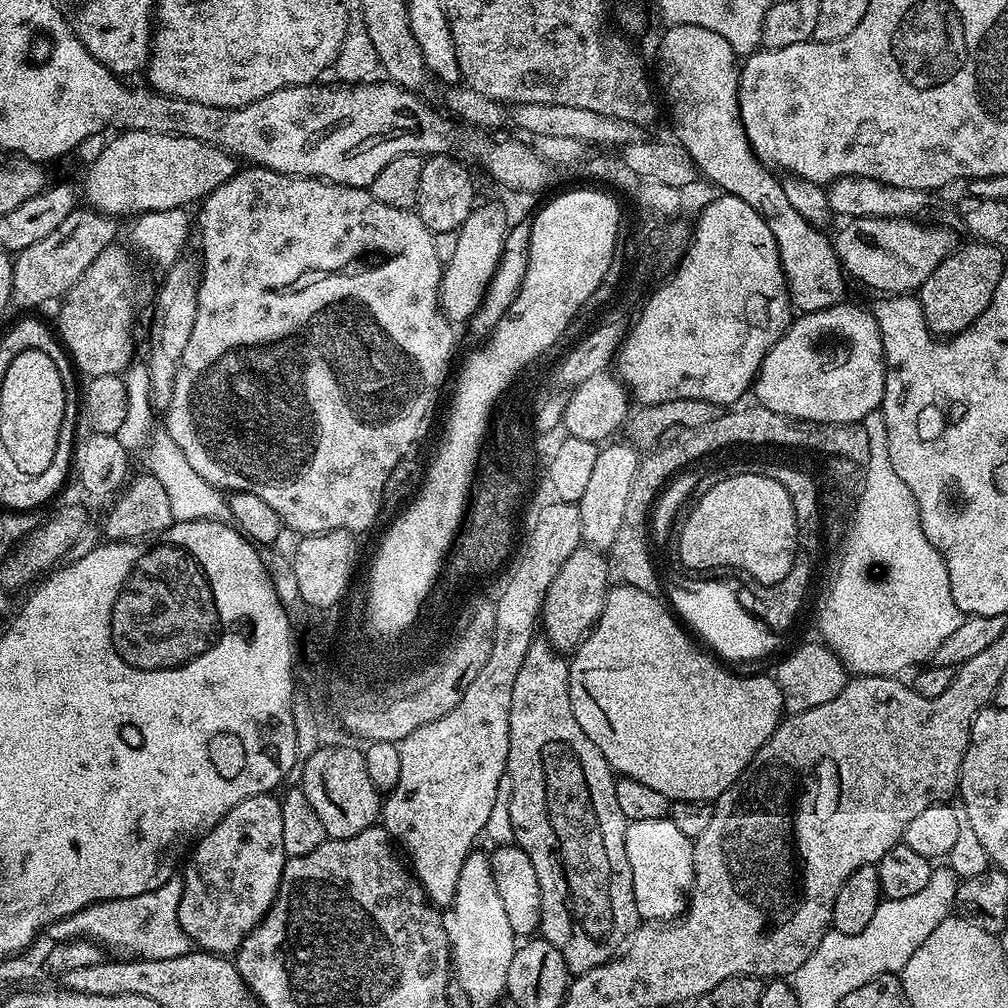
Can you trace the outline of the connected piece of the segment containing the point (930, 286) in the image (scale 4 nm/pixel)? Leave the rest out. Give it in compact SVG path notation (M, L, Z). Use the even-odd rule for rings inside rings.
M968 242L949 252L948 257L939 261L933 272L927 273L918 289L918 307L924 315L924 326L937 338L955 336L966 330L990 306L994 290L1002 278L1006 266L1005 253L995 244Z

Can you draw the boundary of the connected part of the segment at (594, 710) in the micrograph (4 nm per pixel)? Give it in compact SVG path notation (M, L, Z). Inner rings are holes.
M616 584L615 586L609 587L604 609L599 618L596 619L595 628L585 636L579 648L571 653L570 656L568 666L570 706L574 710L574 718L578 718L578 726L582 726L582 730L586 730L586 738L590 738L590 742L594 742L594 746L598 746L598 750L602 750L602 758L606 758L606 762L612 767L612 771L617 777L625 780L633 780L634 782L642 782L646 786L652 787L653 790L659 790L661 794L666 794L669 802L674 800L706 800L714 802L742 775L748 763L754 758L754 754L758 754L758 750L762 750L764 743L774 734L774 730L779 726L786 712L784 695L781 694L779 686L776 685L775 679L771 675L735 676L734 673L727 672L723 668L725 665L719 659L709 655L681 627L677 617L669 611L666 604L666 609L664 609L662 601L663 599L646 594L634 586Z

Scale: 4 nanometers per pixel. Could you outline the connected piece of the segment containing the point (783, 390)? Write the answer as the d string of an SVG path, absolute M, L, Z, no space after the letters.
M843 302L817 312L797 315L782 338L766 354L760 372L756 376L755 403L761 408L783 411L792 418L816 417L833 422L858 422L856 416L864 417L866 411L882 404L884 398L885 374L881 334L875 315L867 307Z

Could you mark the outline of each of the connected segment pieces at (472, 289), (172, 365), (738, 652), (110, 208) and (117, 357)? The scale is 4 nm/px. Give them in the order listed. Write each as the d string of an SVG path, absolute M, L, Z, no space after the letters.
M482 204L473 207L464 225L456 232L457 249L451 255L450 262L443 265L440 277L440 311L456 326L469 321L482 303L499 265L503 242L510 229L508 216L498 205Z
M181 258L163 273L160 293L156 296L156 305L152 308L152 321L148 324L148 400L153 409L167 410L173 394L176 367L180 364L182 350L190 342L190 330L194 330L194 318L198 310L198 286L200 268L192 260Z
M692 580L685 588L674 589L672 592L672 604L671 607L679 613L682 620L682 615L684 615L685 621L683 620L683 623L687 625L717 657L723 658L725 661L760 660L763 656L770 655L776 648L776 640L778 640L777 633L771 632L770 629L760 621L759 615L752 613L751 616L751 614L740 605L739 598L736 597L726 585L719 584L716 580L708 580L705 584L700 580Z
M146 130L113 136L116 137L89 166L84 176L84 192L82 188L83 199L84 196L88 199L85 200L87 207L105 216L135 218L146 212L187 209L188 204L203 201L238 171L237 157L198 138L154 134Z
M127 247L102 250L86 274L59 301L58 336L72 363L85 377L120 374L129 367L128 347L132 344L132 315L136 312L136 280L128 261Z

